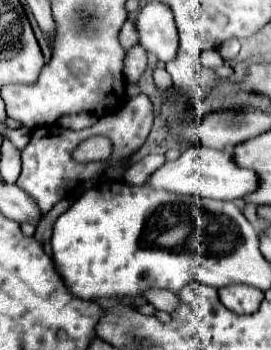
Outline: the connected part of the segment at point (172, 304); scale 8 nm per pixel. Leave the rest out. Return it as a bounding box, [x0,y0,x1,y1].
[144,290,180,314]

